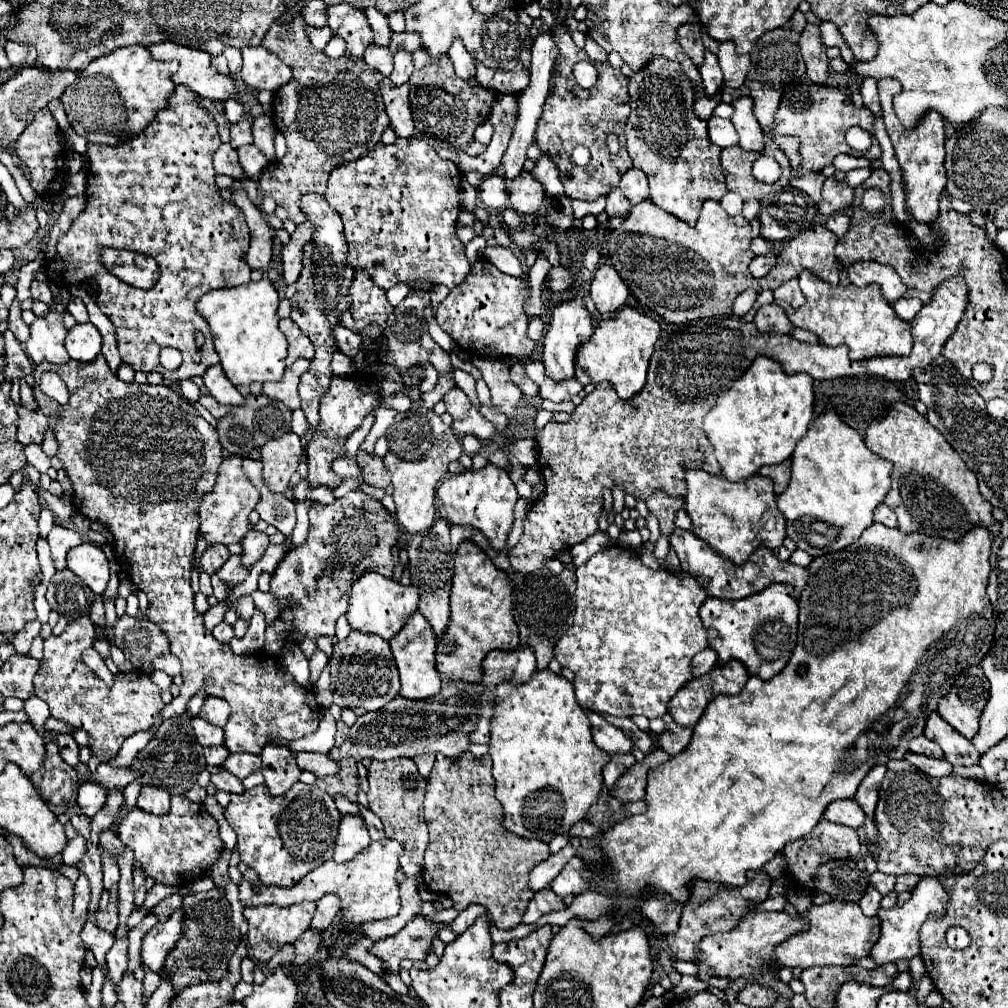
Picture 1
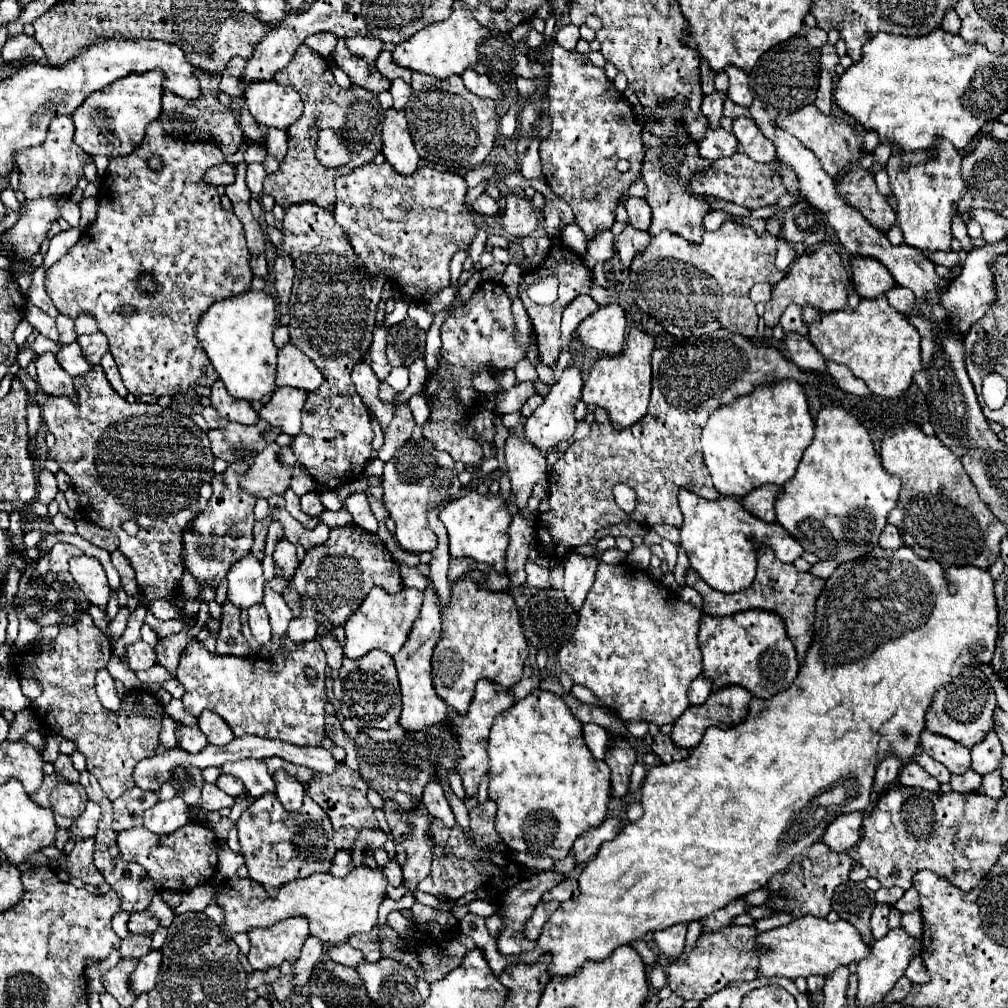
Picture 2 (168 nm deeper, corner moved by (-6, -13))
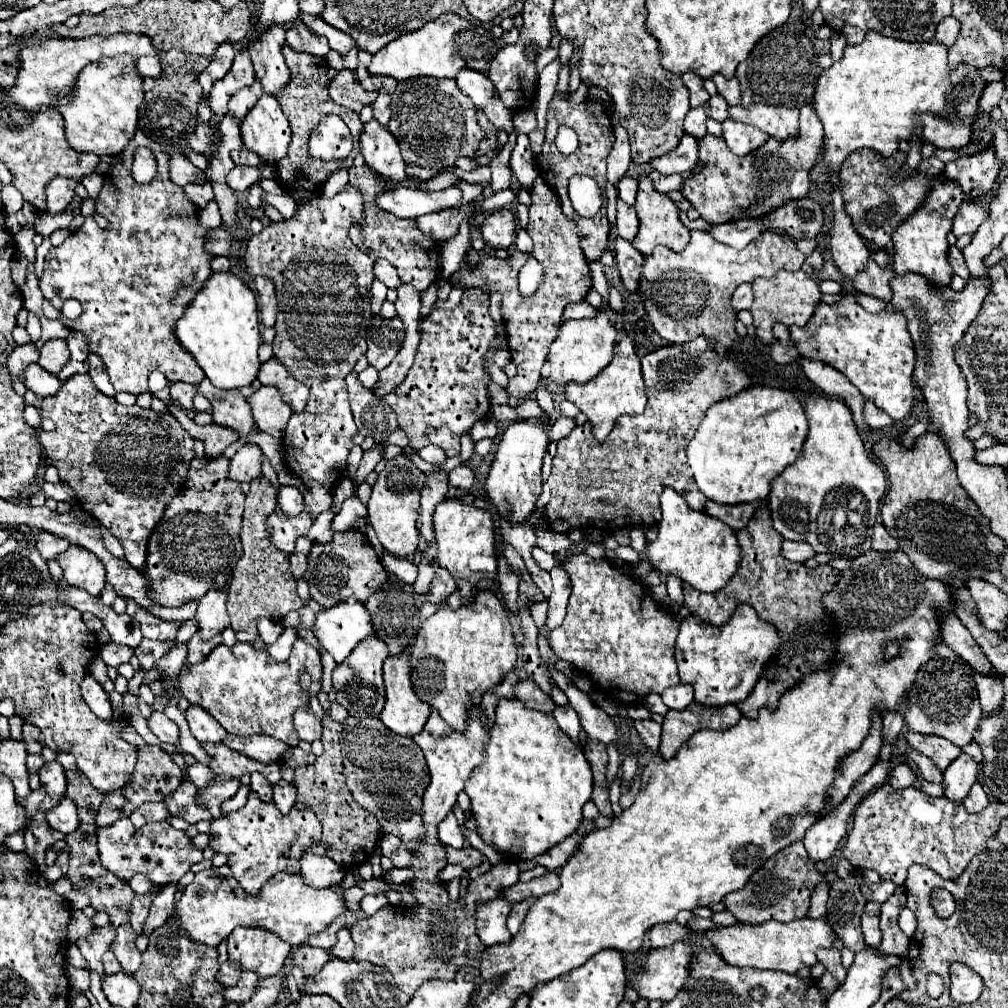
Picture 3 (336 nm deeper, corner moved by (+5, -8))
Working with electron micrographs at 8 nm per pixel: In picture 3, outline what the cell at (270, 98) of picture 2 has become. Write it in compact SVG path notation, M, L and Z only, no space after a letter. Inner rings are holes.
M263 93L255 107L245 115L241 123L241 137L243 145L263 161L277 163L287 155L291 129L273 95Z

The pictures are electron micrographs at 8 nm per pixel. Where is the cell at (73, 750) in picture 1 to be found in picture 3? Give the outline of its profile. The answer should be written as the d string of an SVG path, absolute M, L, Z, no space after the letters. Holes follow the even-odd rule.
M55 761L43 763L43 767L39 769L39 779L49 797L53 797L53 799L63 797L67 783L65 783L65 771L63 771L63 767L59 767L59 763L55 763Z

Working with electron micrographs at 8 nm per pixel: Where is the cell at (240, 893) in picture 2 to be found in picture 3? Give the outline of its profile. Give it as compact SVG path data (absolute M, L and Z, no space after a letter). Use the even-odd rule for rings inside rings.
M221 865L195 875L195 879L185 887L183 897L175 901L171 917L191 941L207 947L219 947L219 943L227 939L235 927L259 927L275 933L289 945L301 945L309 935L323 931L345 911L343 893L337 891L337 887L313 889L305 885L299 875L277 873L269 883L265 883L263 891L253 897L233 879L231 869Z

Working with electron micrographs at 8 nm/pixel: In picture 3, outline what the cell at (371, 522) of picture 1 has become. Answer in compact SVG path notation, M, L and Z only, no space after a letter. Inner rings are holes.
M343 531L335 533L333 541L327 545L313 545L309 555L309 571L305 573L305 581L309 583L311 597L323 607L333 607L339 601L349 597L357 601L367 601L371 591L379 589L387 577L377 553L369 545L367 537L361 531Z

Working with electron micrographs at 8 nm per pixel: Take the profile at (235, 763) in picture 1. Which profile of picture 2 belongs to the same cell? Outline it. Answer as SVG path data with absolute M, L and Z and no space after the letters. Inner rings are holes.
M222 774L222 776L218 778L216 786L218 786L220 790L228 792L230 796L240 796L240 794L244 792L244 784L242 784L242 780L238 780L236 776L226 776L226 774Z

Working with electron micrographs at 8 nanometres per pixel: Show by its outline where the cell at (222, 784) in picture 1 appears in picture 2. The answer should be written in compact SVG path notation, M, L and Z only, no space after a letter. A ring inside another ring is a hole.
M204 784L202 786L202 798L198 802L198 808L202 810L220 810L234 804L234 798L226 792L222 792L216 784Z

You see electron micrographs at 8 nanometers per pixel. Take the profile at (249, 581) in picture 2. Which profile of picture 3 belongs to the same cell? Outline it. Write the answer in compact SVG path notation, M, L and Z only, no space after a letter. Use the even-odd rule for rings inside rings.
M227 587L221 591L207 591L207 595L199 599L195 619L197 631L203 641L209 641L213 635L219 635L229 627L225 603L227 603Z

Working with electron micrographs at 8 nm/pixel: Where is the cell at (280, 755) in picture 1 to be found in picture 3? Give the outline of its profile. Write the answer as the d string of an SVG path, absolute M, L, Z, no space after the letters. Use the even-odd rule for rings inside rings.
M279 781L277 785L273 785L273 803L277 805L277 809L283 815L287 815L293 809L295 799L297 799L297 791L295 791L295 785L293 783Z

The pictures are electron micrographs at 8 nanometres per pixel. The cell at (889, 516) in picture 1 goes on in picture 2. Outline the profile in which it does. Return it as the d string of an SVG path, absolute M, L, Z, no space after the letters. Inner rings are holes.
M886 524L886 528L882 530L882 536L880 536L880 546L890 548L890 550L896 550L896 548L902 546L902 536L900 536L896 526Z

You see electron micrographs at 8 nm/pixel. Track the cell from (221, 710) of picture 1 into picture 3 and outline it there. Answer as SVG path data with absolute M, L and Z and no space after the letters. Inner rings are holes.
M191 705L185 713L185 719L189 723L193 737L201 743L221 743L223 737L227 735L227 731L215 721L215 717L211 717L199 705Z

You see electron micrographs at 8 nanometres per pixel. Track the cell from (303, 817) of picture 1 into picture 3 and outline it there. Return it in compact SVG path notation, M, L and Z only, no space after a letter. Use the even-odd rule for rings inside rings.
M253 791L249 793L247 805L243 809L227 813L219 819L211 819L209 827L209 847L215 853L221 851L227 857L233 877L249 895L259 895L261 887L279 871L297 873L299 857L305 849L315 847L319 839L321 823L315 819L311 809L299 811L293 807L289 815L281 815L273 803L263 803Z

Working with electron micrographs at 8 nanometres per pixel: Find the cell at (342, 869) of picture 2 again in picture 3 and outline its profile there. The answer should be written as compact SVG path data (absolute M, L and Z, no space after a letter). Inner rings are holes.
M303 853L299 865L301 865L299 875L303 875L303 881L309 887L327 889L327 887L339 885L343 881L341 867L327 857L319 857L319 855L313 855L313 853Z

